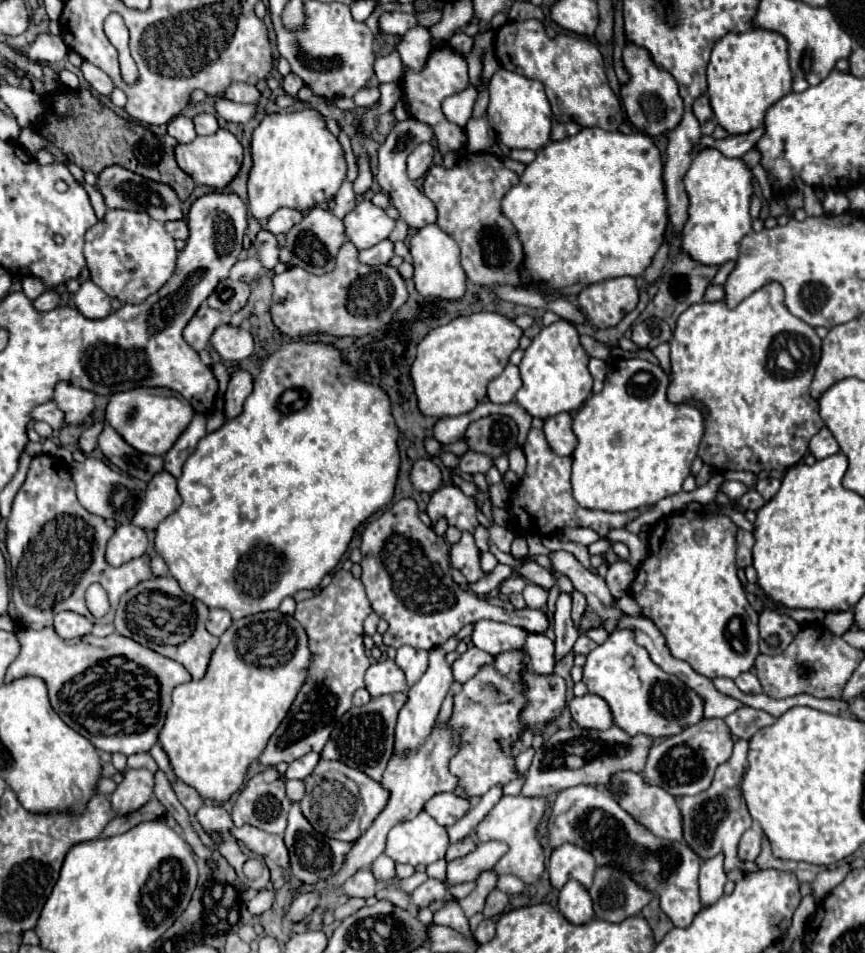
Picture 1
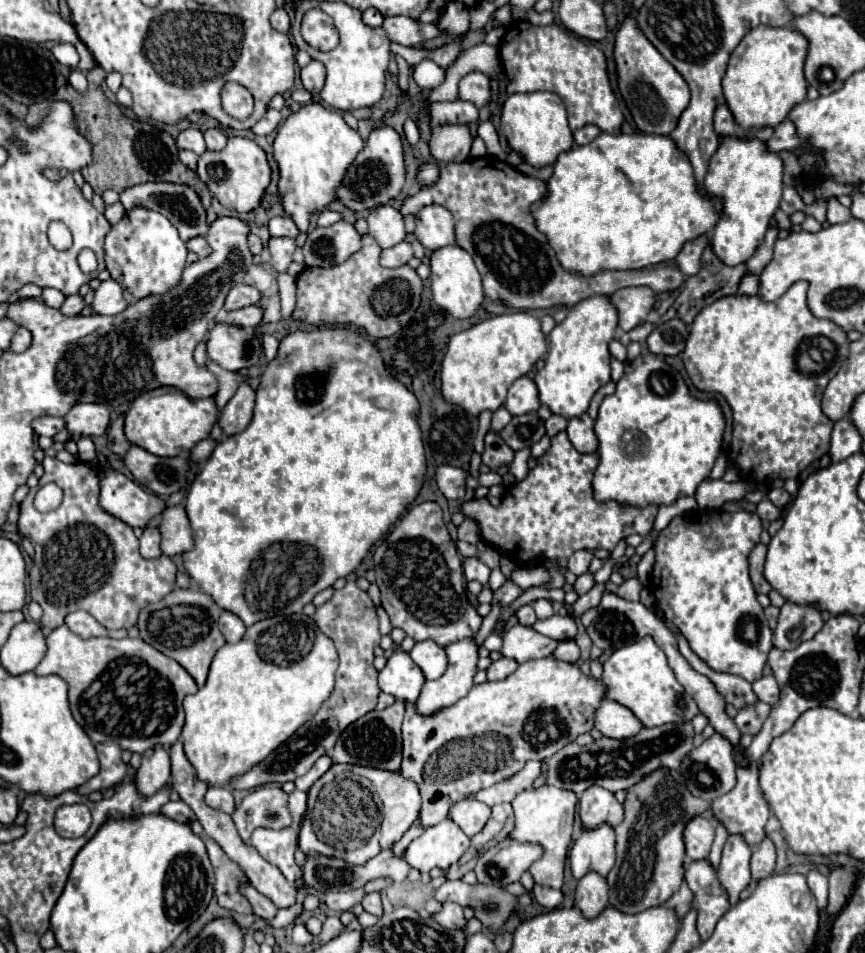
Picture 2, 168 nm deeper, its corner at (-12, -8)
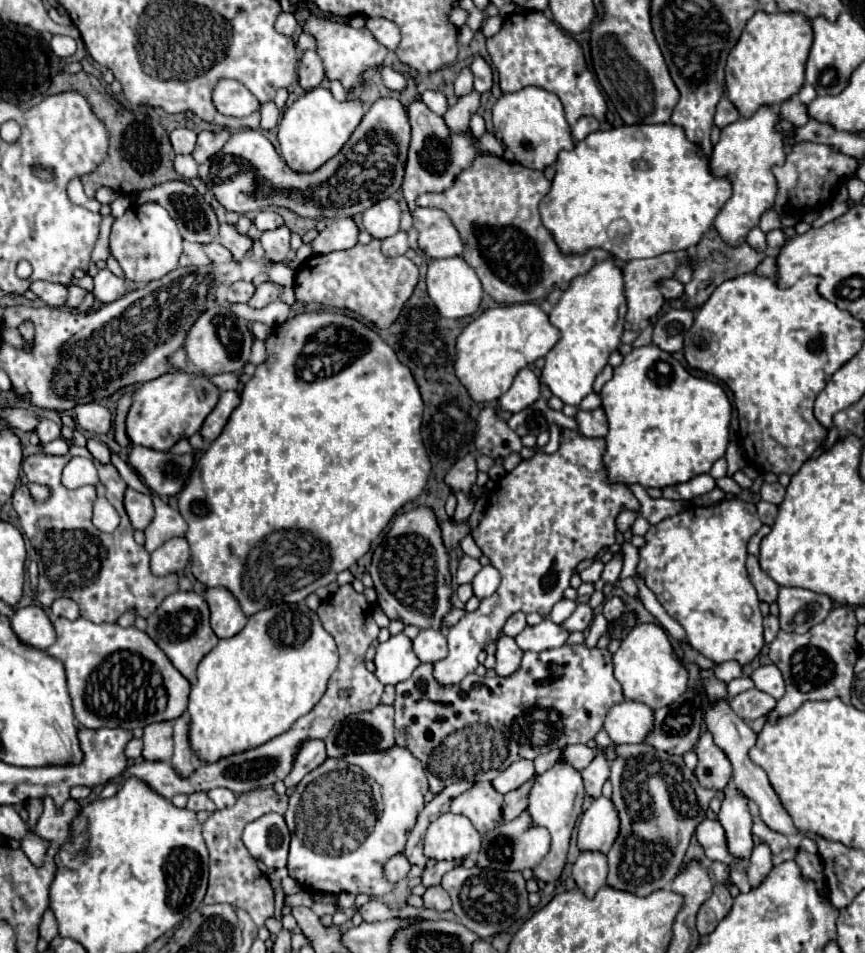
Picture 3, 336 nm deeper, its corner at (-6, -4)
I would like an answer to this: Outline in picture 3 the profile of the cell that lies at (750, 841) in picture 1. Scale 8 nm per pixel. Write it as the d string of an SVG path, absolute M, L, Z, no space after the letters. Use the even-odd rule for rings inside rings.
M757 844L753 848L753 854L749 858L749 866L747 866L747 876L749 876L749 882L753 888L757 888L765 876L771 872L773 868L773 862L771 862L771 850L767 844Z

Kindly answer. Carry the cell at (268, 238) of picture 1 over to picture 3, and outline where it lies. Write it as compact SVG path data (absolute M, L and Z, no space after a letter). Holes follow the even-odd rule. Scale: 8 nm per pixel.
M287 226L269 230L261 234L261 244L265 248L265 258L271 264L283 262L287 252L289 252L289 242L291 242L291 230Z

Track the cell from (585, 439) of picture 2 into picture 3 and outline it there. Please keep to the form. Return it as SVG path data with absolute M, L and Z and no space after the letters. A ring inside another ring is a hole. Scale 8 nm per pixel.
M601 406L591 412L579 410L575 420L579 424L579 434L585 438L599 438L599 436L605 436L605 432L609 430L605 428L605 410Z

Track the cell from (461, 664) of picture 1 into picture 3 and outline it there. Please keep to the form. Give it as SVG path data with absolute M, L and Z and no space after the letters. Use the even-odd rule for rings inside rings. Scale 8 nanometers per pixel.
M501 636L497 640L497 654L495 654L495 658L497 658L497 666L495 666L497 674L499 676L509 676L509 674L513 674L521 666L523 652L521 652L521 648L517 648L517 642L513 638Z

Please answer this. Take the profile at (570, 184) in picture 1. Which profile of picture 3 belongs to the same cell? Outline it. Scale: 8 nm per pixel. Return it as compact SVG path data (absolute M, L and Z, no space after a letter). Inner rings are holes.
M667 122L667 124L633 124L633 126L611 128L611 130L605 130L605 132L593 132L585 140L577 142L575 150L559 152L559 160L557 160L555 168L557 168L557 174L553 178L551 192L541 200L539 210L541 210L543 226L553 234L561 252L563 254L583 254L589 248L603 248L603 250L607 250L609 254L617 256L623 262L633 260L633 258L653 258L653 256L659 256L663 252L677 252L677 250L687 250L691 246L697 246L701 236L711 228L711 220L715 220L715 216L719 214L723 204L729 200L731 190L733 190L729 178L725 178L725 176L719 178L711 172L709 156L705 156L703 148L699 144L689 142L683 128L677 128L671 122Z

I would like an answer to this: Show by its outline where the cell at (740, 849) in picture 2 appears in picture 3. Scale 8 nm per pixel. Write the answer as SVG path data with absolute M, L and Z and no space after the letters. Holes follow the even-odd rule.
M731 782L723 788L723 800L719 810L719 822L727 834L727 846L733 856L739 856L743 862L749 860L753 850L753 836L751 836L751 814L747 806L749 798L735 788Z

